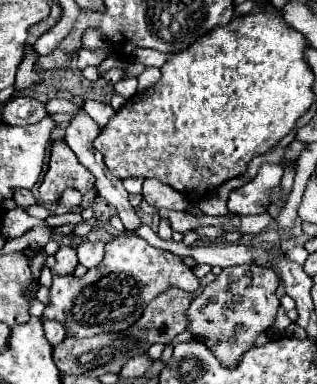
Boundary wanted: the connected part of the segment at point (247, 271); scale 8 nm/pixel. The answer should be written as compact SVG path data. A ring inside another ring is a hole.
M234 265L222 269L222 273L210 285L206 285L186 309L186 331L210 347L214 357L224 367L238 365L240 357L254 345L256 337L274 325L276 313L280 309L280 301L276 297L278 283L278 275L268 267Z

